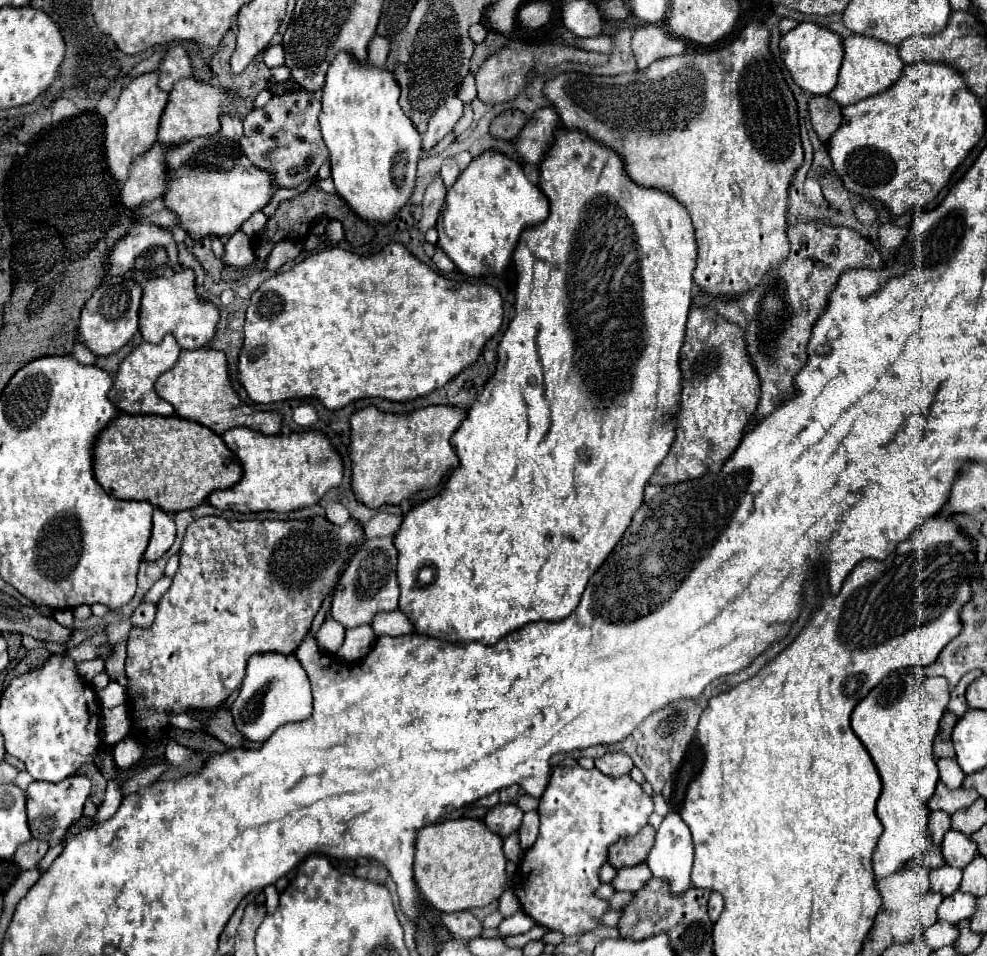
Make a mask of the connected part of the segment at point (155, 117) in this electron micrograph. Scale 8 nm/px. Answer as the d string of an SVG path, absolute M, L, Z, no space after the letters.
M148 72L142 74L126 84L120 98L116 100L114 110L106 116L106 130L104 130L104 150L106 150L106 164L110 174L116 182L124 182L128 178L128 168L136 156L148 152L154 146L158 136L158 122L164 112L168 94L158 88L158 74Z

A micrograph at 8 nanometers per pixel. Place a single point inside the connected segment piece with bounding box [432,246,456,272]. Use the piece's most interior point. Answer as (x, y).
(440, 259)

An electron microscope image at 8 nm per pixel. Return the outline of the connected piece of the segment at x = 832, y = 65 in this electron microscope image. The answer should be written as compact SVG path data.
M802 22L794 30L790 30L788 34L782 36L780 54L788 66L794 82L802 90L806 90L810 94L828 94L836 86L840 62L844 56L842 38L836 32L822 28L818 24L812 24L812 22Z

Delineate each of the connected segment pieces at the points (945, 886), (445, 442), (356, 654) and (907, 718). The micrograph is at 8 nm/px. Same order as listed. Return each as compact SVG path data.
M948 864L930 870L930 882L932 882L932 890L940 892L942 896L950 896L958 890L962 880L962 870L960 868L952 868Z
M366 406L350 416L352 492L368 508L396 506L420 490L430 490L458 464L450 446L452 432L462 424L464 412L452 406L428 406L410 414L384 414Z
M362 624L358 628L346 630L346 640L344 640L338 656L348 664L358 662L358 660L366 658L366 654L372 650L374 640L376 640L376 634L370 624Z
M892 674L886 678L886 682L872 688L868 696L852 712L852 730L856 732L856 736L868 750L882 780L882 792L878 798L876 814L882 820L884 832L872 854L872 868L874 868L876 882L882 880L884 876L898 872L902 866L912 862L918 854L924 854L932 842L930 832L928 832L928 814L930 814L928 800L934 794L934 788L938 782L938 768L936 768L932 744L934 744L934 736L938 734L940 718L946 712L948 698L950 698L950 688L944 678Z

